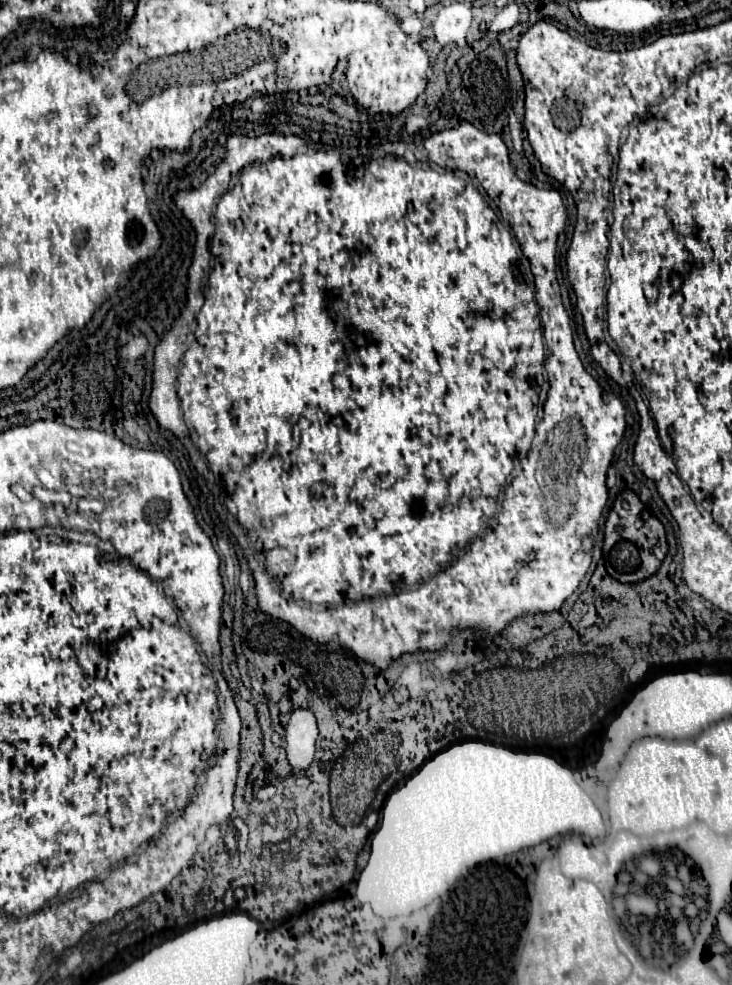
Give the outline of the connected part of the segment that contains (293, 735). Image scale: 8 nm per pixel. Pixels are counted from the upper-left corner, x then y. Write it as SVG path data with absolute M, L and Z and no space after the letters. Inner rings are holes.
M302 707L300 711L302 717L290 717L286 727L286 753L294 773L302 773L312 765L318 739L318 723L312 717L312 709Z

